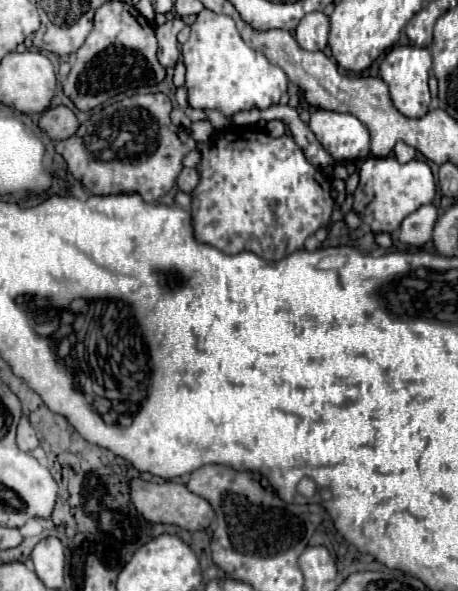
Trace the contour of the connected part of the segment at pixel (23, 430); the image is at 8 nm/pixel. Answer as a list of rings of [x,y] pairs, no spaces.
[[[22,416],[20,424],[18,424],[18,438],[16,438],[16,442],[18,442],[18,448],[24,450],[24,452],[32,452],[32,450],[38,446],[36,432],[34,432],[34,428],[30,426],[30,422],[28,422],[26,416]]]

